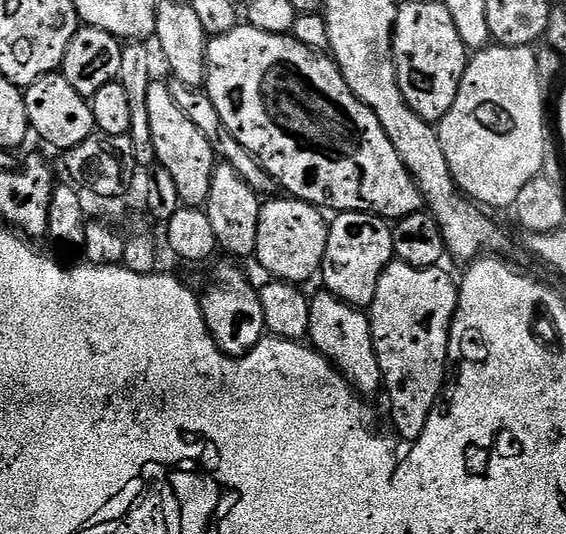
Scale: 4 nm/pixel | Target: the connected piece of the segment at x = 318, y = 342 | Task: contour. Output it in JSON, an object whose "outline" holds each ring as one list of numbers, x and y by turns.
{"outline":[[327,292,312,294,309,301,309,330,312,349,327,358,348,385,361,396,381,393,384,377,372,339,372,324,363,309,351,306]]}

